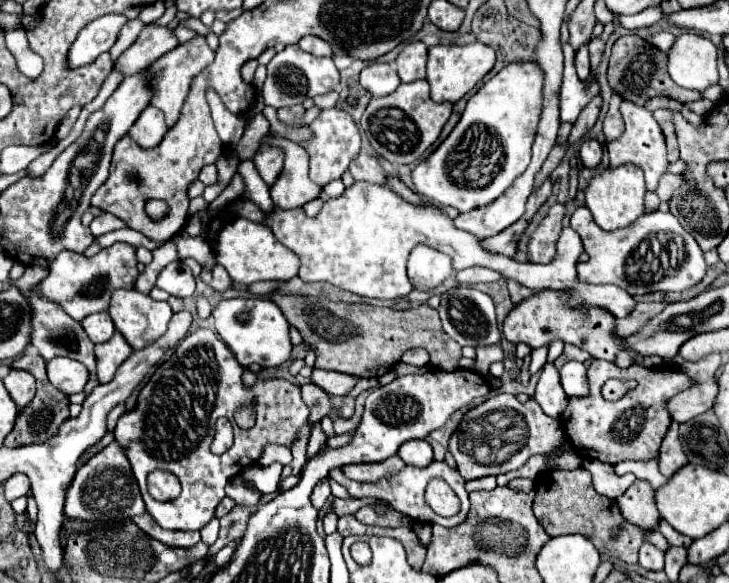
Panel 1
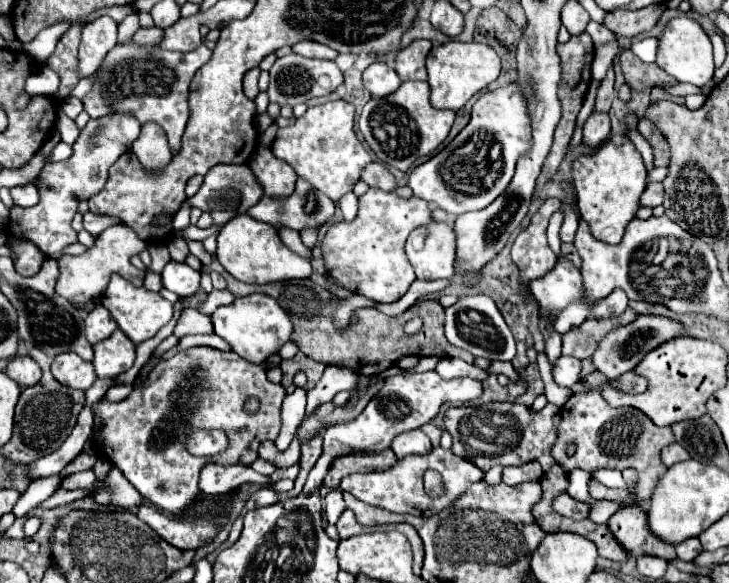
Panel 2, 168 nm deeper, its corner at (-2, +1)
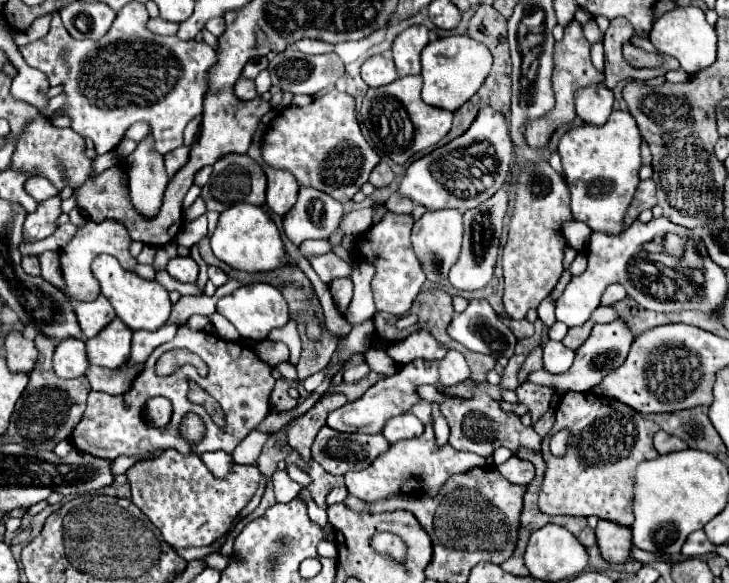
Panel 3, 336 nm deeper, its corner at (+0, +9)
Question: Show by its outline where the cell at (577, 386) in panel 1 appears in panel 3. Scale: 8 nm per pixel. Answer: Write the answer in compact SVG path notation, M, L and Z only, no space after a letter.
M548 341L544 345L544 369L548 373L566 373L572 367L574 351L564 347L558 341Z

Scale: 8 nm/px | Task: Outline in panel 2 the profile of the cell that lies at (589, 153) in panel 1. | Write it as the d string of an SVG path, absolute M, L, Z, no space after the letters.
M594 111L586 119L582 131L584 131L582 143L588 145L588 147L592 147L592 149L596 149L610 135L610 117L608 117L608 113L596 113Z

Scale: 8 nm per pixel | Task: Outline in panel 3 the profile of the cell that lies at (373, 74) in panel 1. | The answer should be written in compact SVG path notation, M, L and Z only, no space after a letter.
M374 55L370 59L366 59L366 63L362 65L362 79L370 85L370 87L382 87L388 85L396 79L396 67L392 59L384 59L382 55Z

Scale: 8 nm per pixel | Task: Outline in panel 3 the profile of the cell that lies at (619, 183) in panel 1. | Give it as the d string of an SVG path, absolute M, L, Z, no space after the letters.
M614 111L602 127L580 125L568 129L560 139L558 153L572 193L572 215L592 231L618 235L624 229L624 215L640 183L640 131L628 111Z

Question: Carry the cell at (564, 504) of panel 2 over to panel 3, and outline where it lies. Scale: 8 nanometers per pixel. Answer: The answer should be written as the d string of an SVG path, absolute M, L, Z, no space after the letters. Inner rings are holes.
M570 391L562 395L556 407L556 423L542 441L542 457L548 469L538 499L540 511L576 517L598 515L600 519L610 519L620 525L632 525L636 467L642 461L658 457L652 445L656 431L660 431L660 427L654 421L642 417L624 403L610 401L592 391ZM564 427L572 429L568 451L564 457L554 457L550 453L550 439Z

